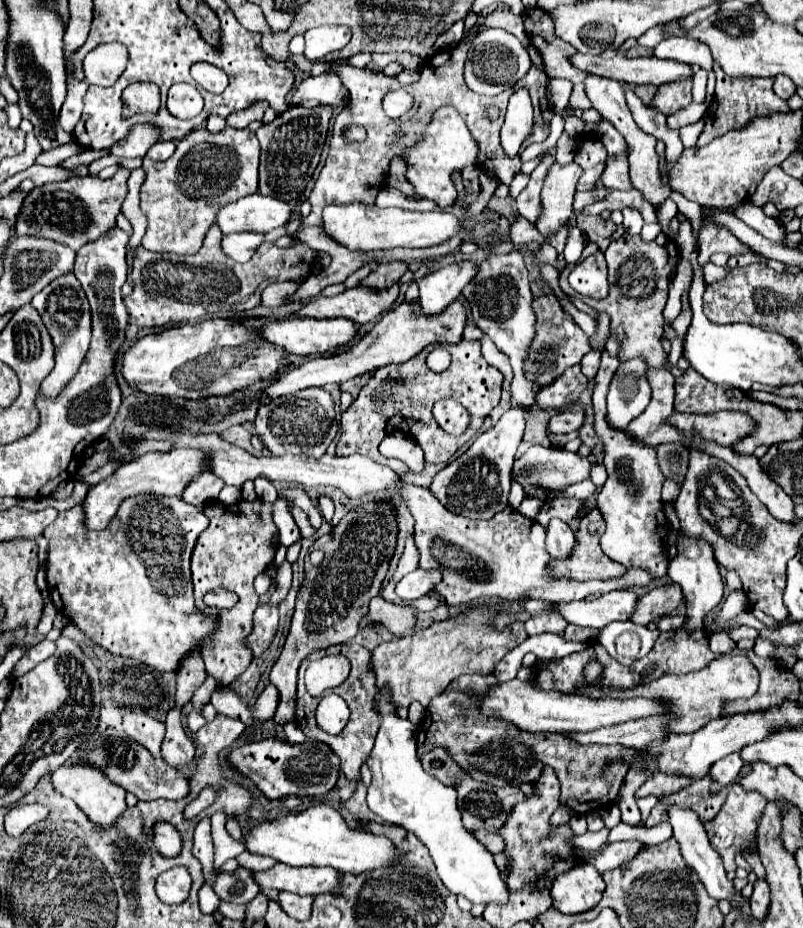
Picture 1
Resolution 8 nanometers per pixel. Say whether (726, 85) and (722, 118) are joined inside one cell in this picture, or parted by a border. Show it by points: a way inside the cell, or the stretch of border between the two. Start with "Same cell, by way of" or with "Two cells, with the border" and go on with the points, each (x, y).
Same cell, by way of (725, 102)

